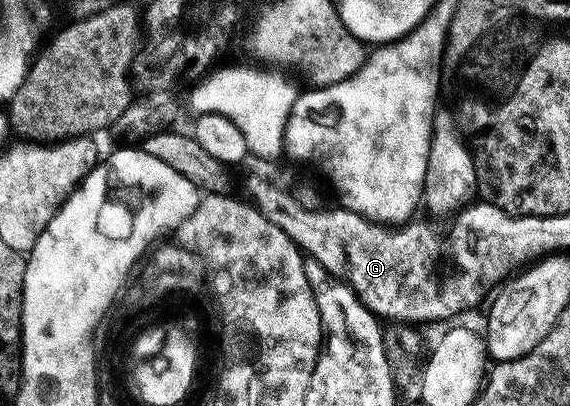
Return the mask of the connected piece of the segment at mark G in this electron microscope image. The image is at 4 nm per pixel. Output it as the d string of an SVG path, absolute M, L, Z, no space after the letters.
M325 207L321 211L311 212L310 217L320 220L315 229L290 227L286 229L288 237L301 252L317 260L332 274L339 272L340 261L345 257L349 286L362 303L367 305L369 311L379 318L388 317L390 321L406 325L450 319L476 305L478 307L488 292L481 283L464 281L463 272L458 269L439 282L440 293L436 299L432 295L432 289L418 291L418 285L414 285L414 267L418 267L418 255L426 255L427 222L410 221L393 229L341 207Z

